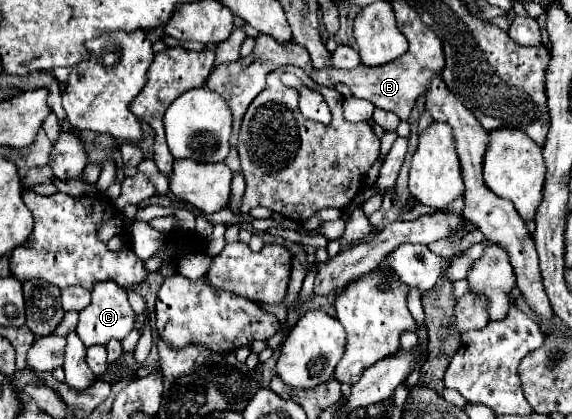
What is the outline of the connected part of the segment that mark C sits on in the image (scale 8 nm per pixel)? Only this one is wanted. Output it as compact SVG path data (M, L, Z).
M97 282L91 290L91 304L79 312L77 334L85 346L107 344L111 338L123 340L133 328L133 308L127 302L127 292L115 282Z

